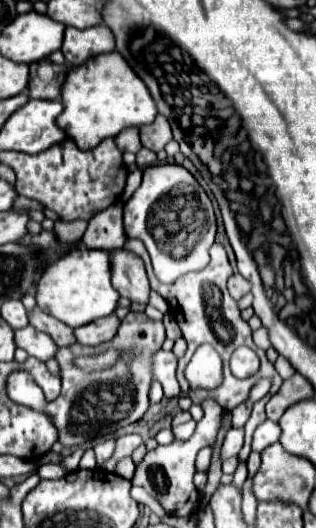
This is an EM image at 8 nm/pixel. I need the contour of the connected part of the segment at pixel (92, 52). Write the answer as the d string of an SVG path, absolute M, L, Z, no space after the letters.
M93 25L87 29L65 29L63 39L63 55L71 67L79 67L91 57L97 57L101 53L111 53L115 49L115 39L111 37L111 31L105 25Z

